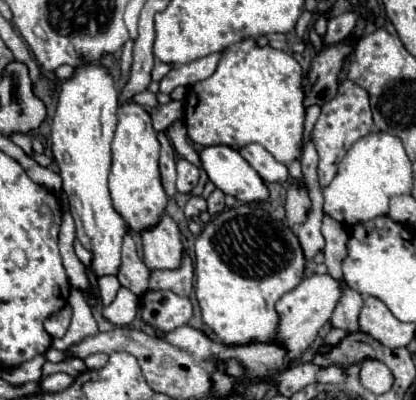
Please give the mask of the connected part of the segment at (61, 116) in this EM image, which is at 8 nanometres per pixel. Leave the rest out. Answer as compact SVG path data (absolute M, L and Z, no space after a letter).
M83 61L71 79L61 85L57 111L51 125L51 149L61 169L63 191L71 203L71 215L77 225L77 239L93 253L91 269L97 277L117 275L121 263L121 243L127 223L113 209L107 175L111 169L111 141L117 127L117 89L107 67Z

